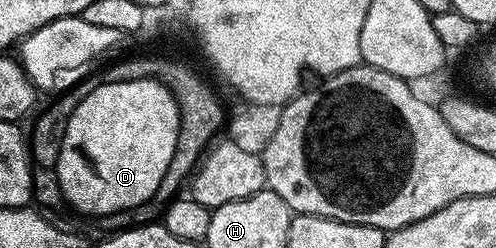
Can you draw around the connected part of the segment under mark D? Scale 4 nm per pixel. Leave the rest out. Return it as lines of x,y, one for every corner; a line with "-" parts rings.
140,78
139,80
123,80
122,82
112,82
102,86
92,87
90,95
84,97
73,112
65,118
65,131
61,147
57,153
57,186
61,189
61,194
78,210
81,214
106,214
112,216
119,214
123,210
134,210
144,202
150,201
153,194
159,188
159,183
163,181
163,176
167,176
167,164
171,164
171,156
175,156
175,144
181,135
181,106
177,103
176,93
169,89
157,78

